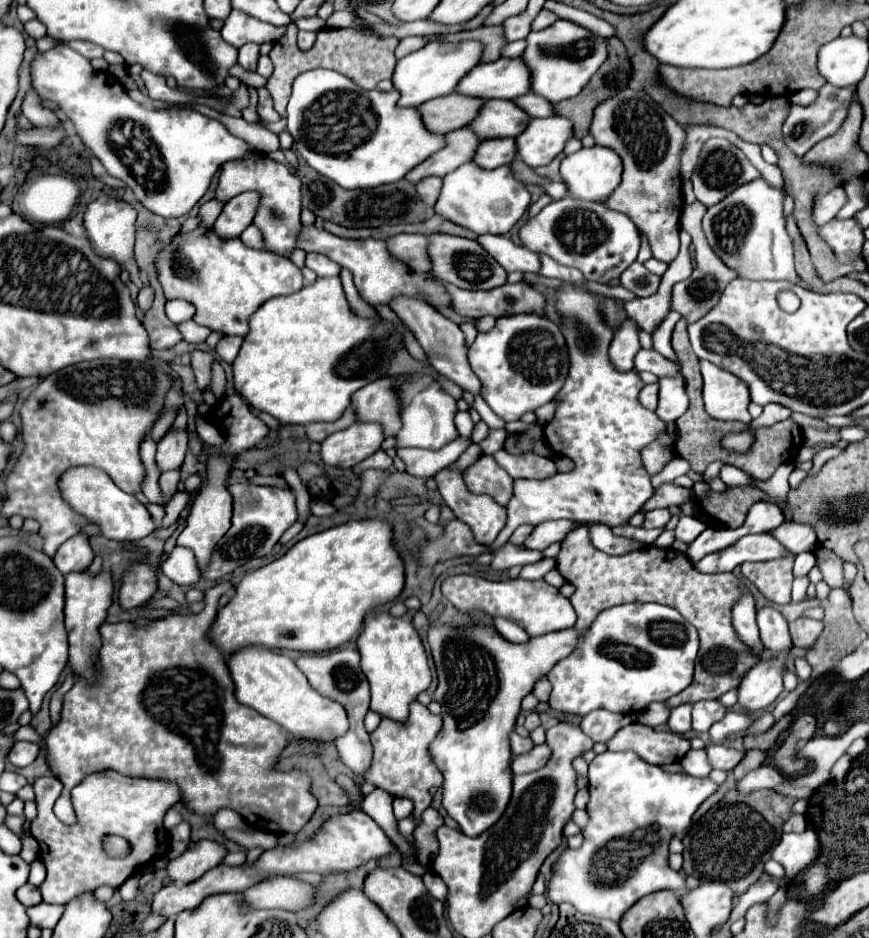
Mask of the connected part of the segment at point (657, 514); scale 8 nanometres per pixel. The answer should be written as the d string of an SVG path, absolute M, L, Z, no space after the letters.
M657 509L657 511L649 511L645 513L645 521L643 521L643 529L657 529L657 527L665 527L665 523L671 519L671 511L669 509Z

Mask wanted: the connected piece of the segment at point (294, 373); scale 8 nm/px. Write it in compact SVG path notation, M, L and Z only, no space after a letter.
M339 275L327 279L317 277L313 285L307 285L289 297L273 297L253 313L249 335L233 361L235 389L249 405L267 411L281 423L307 425L313 421L333 421L351 405L355 391L383 377L389 369L389 359L403 339L403 329L407 327L395 327L387 319L375 321L353 313Z

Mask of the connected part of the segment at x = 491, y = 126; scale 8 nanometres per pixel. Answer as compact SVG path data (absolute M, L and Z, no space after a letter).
M489 99L475 123L471 125L481 139L497 139L497 137L517 137L525 131L527 123L531 121L529 113L515 105L515 101L507 99Z

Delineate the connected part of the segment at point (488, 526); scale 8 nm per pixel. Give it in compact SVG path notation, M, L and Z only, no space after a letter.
M443 469L435 475L439 491L455 517L467 523L481 545L491 545L501 527L505 527L505 507L497 505L487 495L471 495L459 471Z

